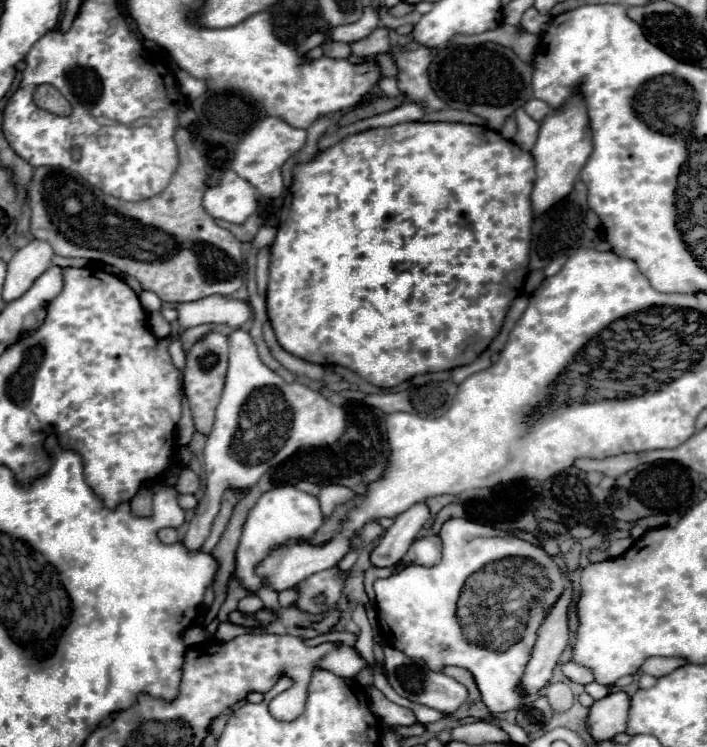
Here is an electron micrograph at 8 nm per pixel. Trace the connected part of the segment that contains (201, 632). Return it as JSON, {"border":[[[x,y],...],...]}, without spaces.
{"border":[[[191,626],[191,628],[183,634],[183,642],[185,642],[187,646],[199,644],[199,642],[203,642],[203,640],[207,640],[207,632],[205,632],[205,628],[201,628],[201,626]]]}

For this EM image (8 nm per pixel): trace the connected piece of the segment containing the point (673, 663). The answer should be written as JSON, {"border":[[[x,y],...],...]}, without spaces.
{"border":[[[647,658],[641,666],[641,672],[659,678],[659,676],[665,676],[685,664],[687,664],[685,658]]]}

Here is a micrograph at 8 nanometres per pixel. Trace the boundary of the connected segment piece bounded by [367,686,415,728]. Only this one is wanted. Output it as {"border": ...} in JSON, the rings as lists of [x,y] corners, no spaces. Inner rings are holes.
{"border":[[[367,688],[369,700],[371,700],[371,710],[373,714],[389,728],[393,726],[413,726],[415,724],[415,714],[407,708],[401,708],[393,702],[389,702],[377,688]]]}

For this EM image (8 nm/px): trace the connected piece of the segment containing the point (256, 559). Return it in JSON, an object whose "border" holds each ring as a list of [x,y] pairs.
{"border":[[[290,484],[279,485],[265,492],[257,500],[257,504],[249,510],[249,516],[243,524],[243,534],[235,552],[237,562],[235,562],[233,576],[239,580],[239,584],[247,592],[255,594],[265,584],[265,580],[257,576],[257,564],[265,560],[265,556],[269,556],[269,552],[273,552],[277,544],[285,544],[283,540],[311,540],[315,532],[319,530],[321,520],[323,520],[323,514],[321,514],[317,496],[297,490],[294,485]]]}

